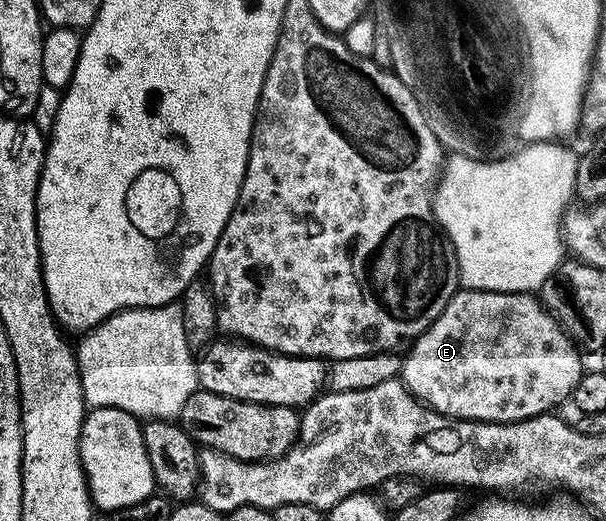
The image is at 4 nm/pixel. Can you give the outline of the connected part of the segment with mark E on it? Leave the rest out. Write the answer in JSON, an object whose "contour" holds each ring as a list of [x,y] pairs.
{"contour":[[[460,288],[449,299],[445,311],[441,311],[441,315],[437,315],[434,323],[410,342],[409,348],[411,350],[408,351],[407,357],[405,353],[401,361],[401,380],[403,386],[427,408],[457,421],[509,423],[510,421],[524,421],[530,417],[540,417],[542,413],[558,410],[558,405],[563,400],[566,402],[570,398],[576,383],[582,379],[585,372],[583,361],[579,358],[580,350],[575,342],[567,336],[563,326],[543,308],[542,300],[531,293],[498,293],[492,289]]]}

